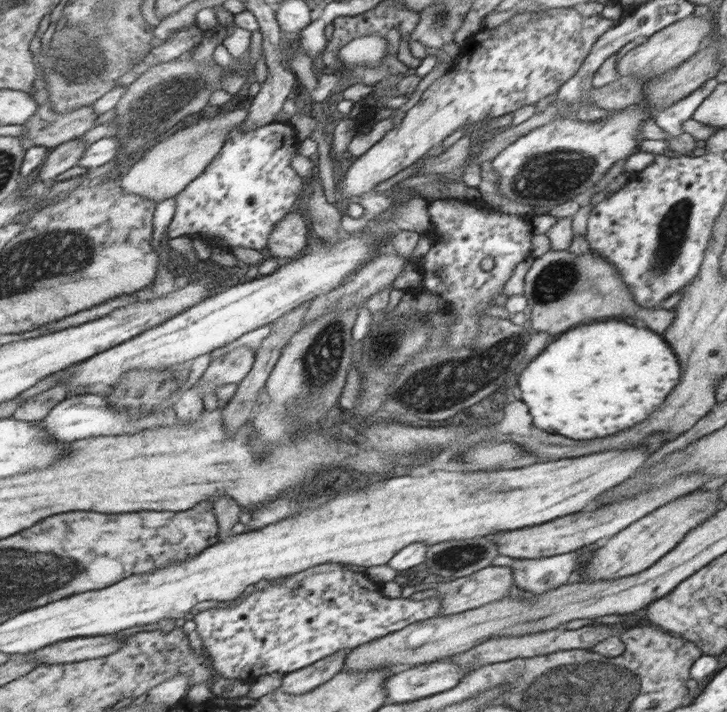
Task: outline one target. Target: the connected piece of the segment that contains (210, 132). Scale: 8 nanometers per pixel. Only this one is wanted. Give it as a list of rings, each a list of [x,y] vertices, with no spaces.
[[[234,110],[217,114],[211,119],[200,119],[197,123],[156,141],[130,168],[121,173],[121,186],[125,194],[144,196],[157,203],[173,198],[184,191],[205,169],[224,147],[230,132],[239,128],[248,119],[248,110]]]

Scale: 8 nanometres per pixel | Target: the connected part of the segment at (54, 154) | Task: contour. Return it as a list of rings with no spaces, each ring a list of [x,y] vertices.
[[[75,139],[64,142],[50,151],[45,162],[42,164],[38,175],[38,181],[59,178],[60,174],[67,172],[69,168],[80,165],[80,158],[83,158],[89,145],[83,140]]]

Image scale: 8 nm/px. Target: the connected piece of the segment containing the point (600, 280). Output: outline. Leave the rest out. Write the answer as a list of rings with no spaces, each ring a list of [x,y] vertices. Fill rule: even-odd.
[[[568,249],[545,252],[534,258],[523,284],[522,295],[527,299],[526,325],[532,333],[559,334],[575,324],[587,324],[599,318],[633,316],[645,323],[645,328],[662,334],[673,322],[672,310],[645,309],[637,305],[614,266],[590,249],[585,254],[573,254]]]

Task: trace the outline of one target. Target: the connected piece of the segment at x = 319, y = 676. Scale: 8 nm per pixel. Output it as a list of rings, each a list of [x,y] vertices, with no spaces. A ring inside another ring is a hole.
[[[349,648],[334,652],[333,655],[325,659],[319,659],[316,663],[308,667],[300,668],[284,676],[282,689],[287,694],[304,694],[304,692],[313,691],[320,684],[327,683],[344,666],[344,658],[350,651]]]

